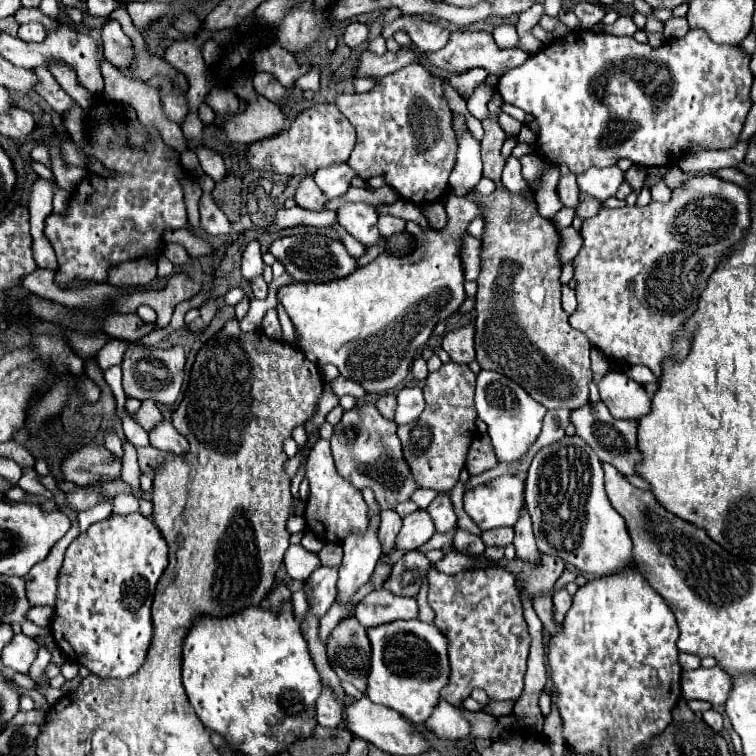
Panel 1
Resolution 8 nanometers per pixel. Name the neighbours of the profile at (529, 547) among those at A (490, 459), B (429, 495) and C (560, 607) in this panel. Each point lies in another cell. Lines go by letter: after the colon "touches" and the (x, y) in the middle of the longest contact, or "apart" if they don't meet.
A: apart
B: apart
C: apart

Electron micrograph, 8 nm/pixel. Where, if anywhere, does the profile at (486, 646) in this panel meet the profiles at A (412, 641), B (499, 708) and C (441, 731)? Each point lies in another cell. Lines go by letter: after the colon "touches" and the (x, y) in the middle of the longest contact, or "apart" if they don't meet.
A: touches (447, 655)
B: touches (503, 700)
C: touches (449, 702)

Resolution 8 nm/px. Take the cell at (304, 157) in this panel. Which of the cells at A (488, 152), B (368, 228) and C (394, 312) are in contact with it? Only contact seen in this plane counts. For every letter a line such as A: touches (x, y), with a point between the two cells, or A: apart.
A: apart
B: apart
C: apart

